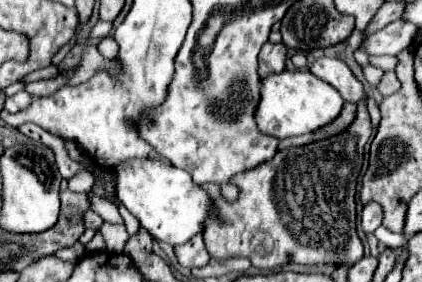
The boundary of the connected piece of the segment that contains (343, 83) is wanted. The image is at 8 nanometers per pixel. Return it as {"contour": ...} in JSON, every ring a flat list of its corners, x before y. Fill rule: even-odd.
{"contour":[[321,57,309,63,309,71,315,77,331,83,345,101,357,103,363,97,363,85,355,79,351,69,335,57]]}

